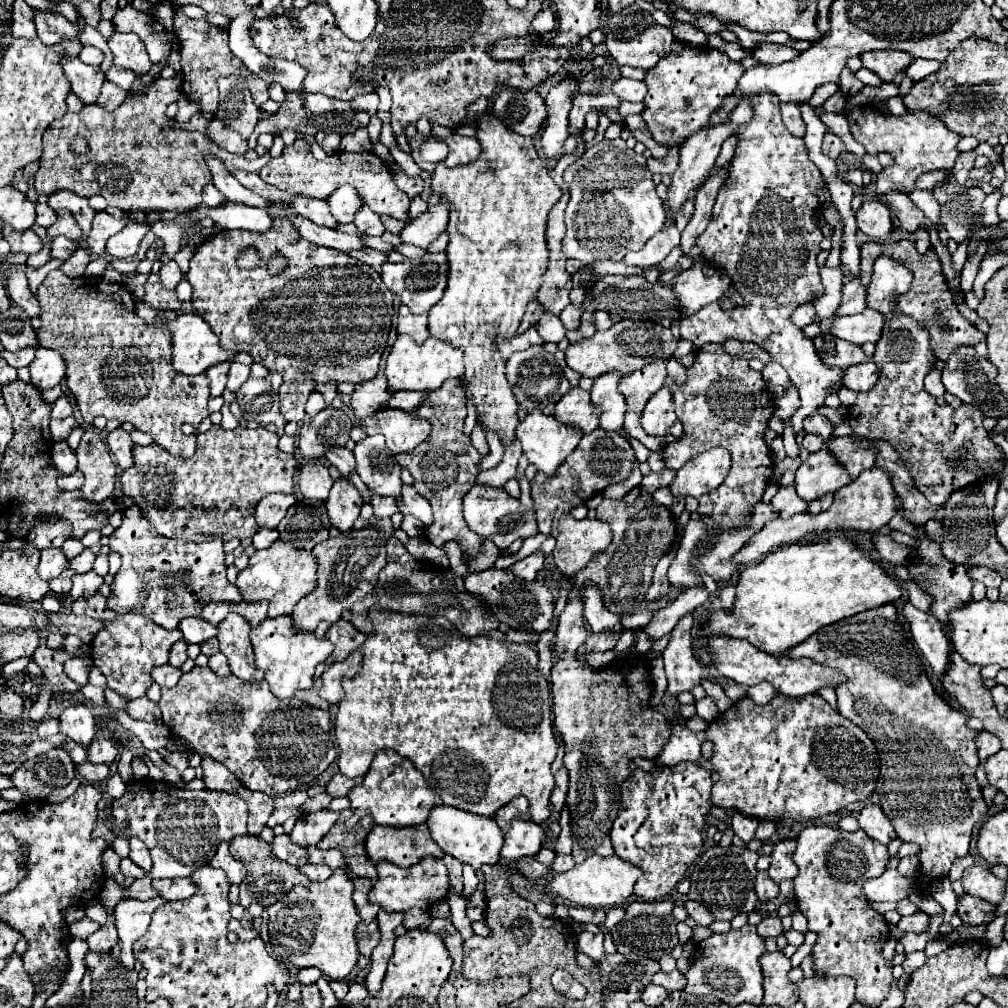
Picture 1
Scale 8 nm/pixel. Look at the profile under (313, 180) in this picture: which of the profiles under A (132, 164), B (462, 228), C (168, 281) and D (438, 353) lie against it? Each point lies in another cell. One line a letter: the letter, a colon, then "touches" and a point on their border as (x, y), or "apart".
A: touches (264, 166)
B: apart
C: apart
D: apart

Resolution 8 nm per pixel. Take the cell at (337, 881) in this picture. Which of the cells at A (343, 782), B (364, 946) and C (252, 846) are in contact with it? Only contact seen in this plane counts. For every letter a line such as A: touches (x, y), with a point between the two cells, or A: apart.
A: apart
B: touches (355, 938)
C: touches (288, 892)

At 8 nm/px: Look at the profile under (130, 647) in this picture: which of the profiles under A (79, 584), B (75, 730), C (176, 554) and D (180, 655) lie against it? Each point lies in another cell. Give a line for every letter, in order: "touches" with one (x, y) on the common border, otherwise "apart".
A: apart
B: apart
C: touches (149, 618)
D: touches (170, 649)

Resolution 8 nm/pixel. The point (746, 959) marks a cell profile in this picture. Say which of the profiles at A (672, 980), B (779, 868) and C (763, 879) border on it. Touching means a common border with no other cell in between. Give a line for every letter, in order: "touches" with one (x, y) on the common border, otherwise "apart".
A: touches (686, 981)
B: apart
C: apart

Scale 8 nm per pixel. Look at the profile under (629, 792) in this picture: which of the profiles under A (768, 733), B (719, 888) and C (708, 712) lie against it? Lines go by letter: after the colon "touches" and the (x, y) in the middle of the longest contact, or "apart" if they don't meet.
A: touches (713, 784)
B: touches (695, 860)
C: apart

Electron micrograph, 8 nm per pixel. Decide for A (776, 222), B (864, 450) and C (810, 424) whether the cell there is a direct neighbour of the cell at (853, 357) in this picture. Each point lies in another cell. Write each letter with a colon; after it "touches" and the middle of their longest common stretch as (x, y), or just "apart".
A: touches (821, 358)
B: apart
C: apart

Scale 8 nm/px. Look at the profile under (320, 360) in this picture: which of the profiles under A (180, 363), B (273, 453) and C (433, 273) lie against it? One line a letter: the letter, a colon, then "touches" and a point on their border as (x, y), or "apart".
A: touches (215, 333)
B: apart
C: touches (386, 285)

